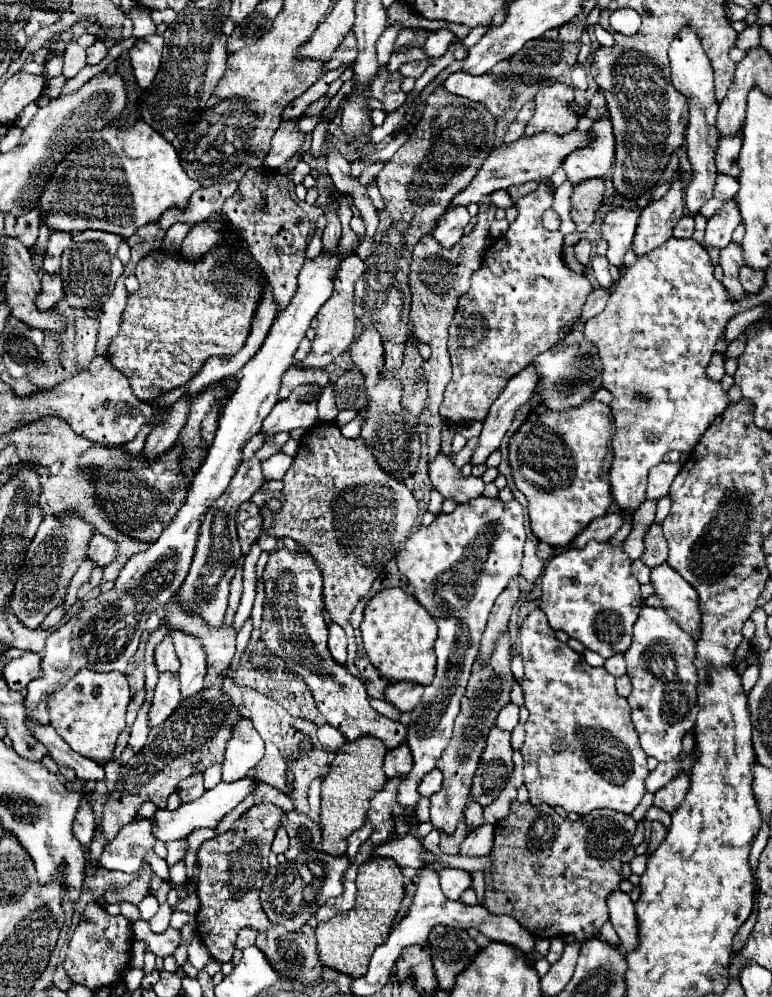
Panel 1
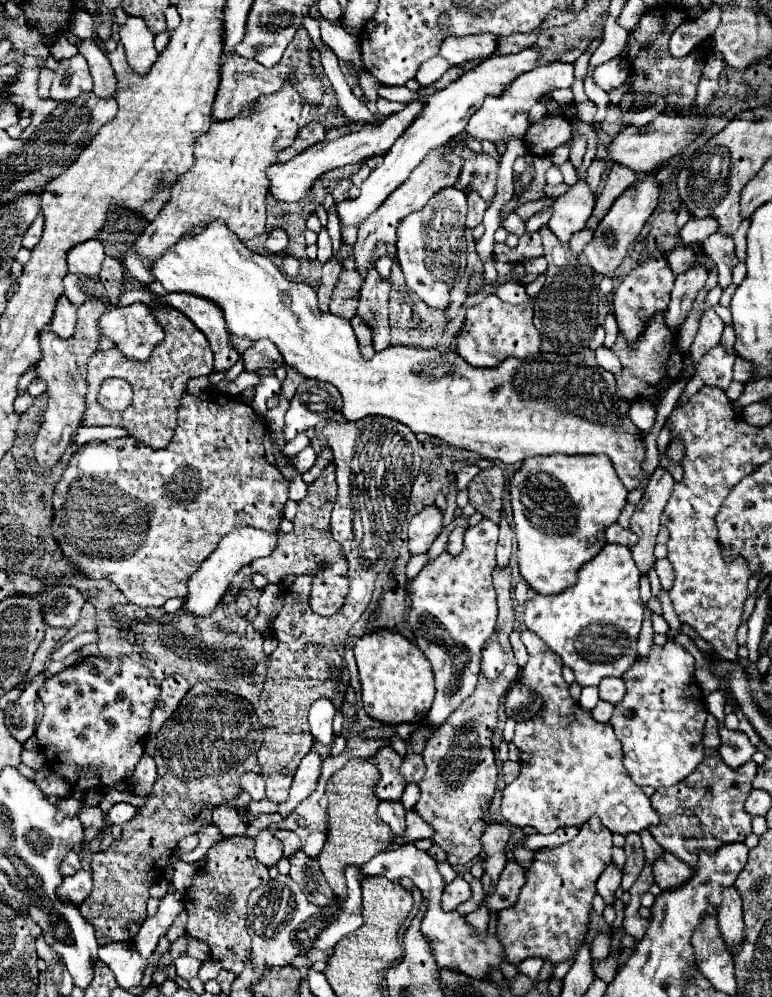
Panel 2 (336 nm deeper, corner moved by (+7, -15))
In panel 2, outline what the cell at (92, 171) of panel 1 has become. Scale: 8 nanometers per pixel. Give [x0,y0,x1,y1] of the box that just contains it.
[150,220,642,490]

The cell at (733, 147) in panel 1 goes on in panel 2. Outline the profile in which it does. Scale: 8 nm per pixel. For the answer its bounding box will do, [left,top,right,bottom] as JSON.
[680,216,718,244]

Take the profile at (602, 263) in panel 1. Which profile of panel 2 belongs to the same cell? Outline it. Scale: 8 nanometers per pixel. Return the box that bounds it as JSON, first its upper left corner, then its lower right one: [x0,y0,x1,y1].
[596,346,620,374]

